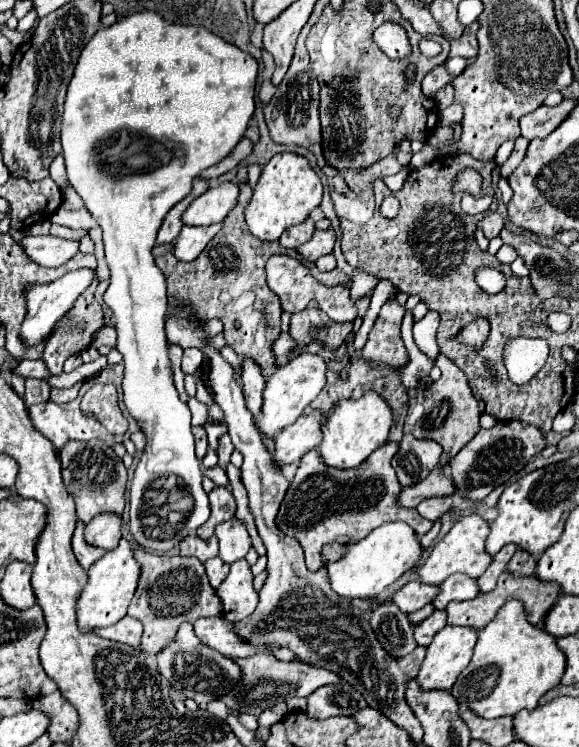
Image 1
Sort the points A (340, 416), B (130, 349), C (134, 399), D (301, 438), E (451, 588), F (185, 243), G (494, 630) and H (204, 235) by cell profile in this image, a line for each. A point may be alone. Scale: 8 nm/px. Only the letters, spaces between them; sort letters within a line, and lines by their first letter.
A
B C
D
E
F H
G

